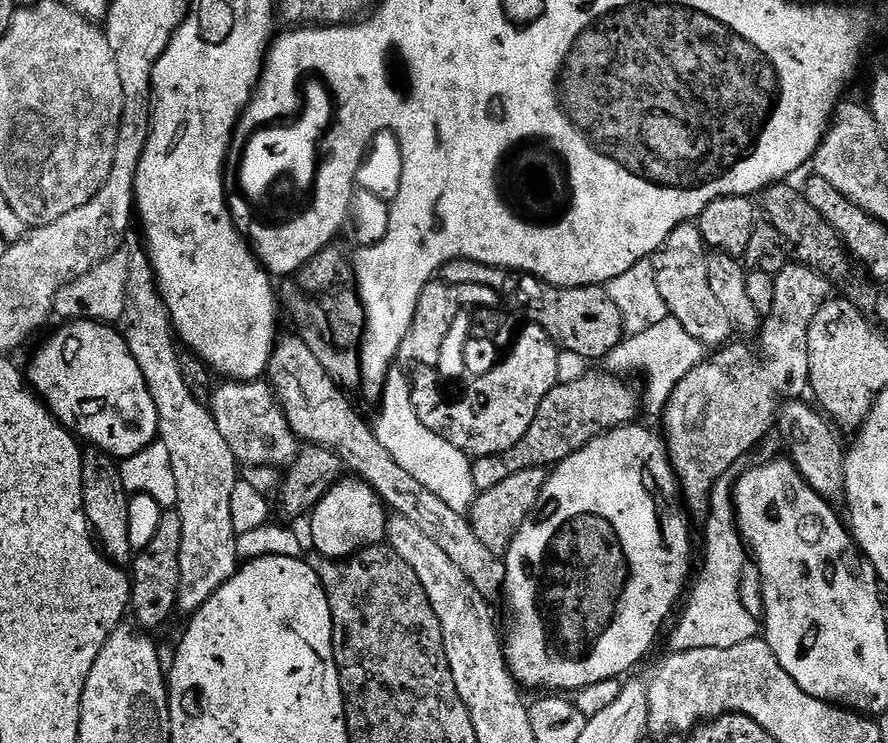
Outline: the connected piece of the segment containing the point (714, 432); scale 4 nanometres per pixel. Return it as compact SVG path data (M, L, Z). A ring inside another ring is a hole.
M796 266L791 269L792 276L776 276L774 286L774 310L763 317L762 327L758 333L760 339L760 356L751 352L744 344L729 343L705 358L694 370L680 382L665 405L662 420L662 435L668 445L668 461L680 485L680 494L687 511L707 513L711 491L715 483L724 475L733 471L736 463L747 452L752 452L767 438L778 424L778 408L781 402L799 400L810 388L810 358L808 357L808 331L814 314L830 298L830 281L828 277L813 272L810 268Z

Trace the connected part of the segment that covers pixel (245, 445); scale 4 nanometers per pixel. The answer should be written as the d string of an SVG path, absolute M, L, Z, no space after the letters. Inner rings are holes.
M224 382L218 388L211 393L212 417L218 422L222 438L226 438L230 450L241 465L248 468L272 467L284 470L295 462L302 444L288 425L284 405L280 403L271 383Z

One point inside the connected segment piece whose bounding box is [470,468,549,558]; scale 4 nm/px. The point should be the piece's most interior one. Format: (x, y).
(497, 514)

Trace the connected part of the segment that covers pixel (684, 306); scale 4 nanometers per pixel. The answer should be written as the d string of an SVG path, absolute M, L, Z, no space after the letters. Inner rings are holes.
M689 222L679 224L672 231L670 238L666 238L666 242L654 253L651 261L658 282L658 292L666 302L669 317L677 319L687 333L701 344L724 346L733 339L734 325L722 302L718 302L714 290L710 290L708 258L704 241L698 238L697 225Z

